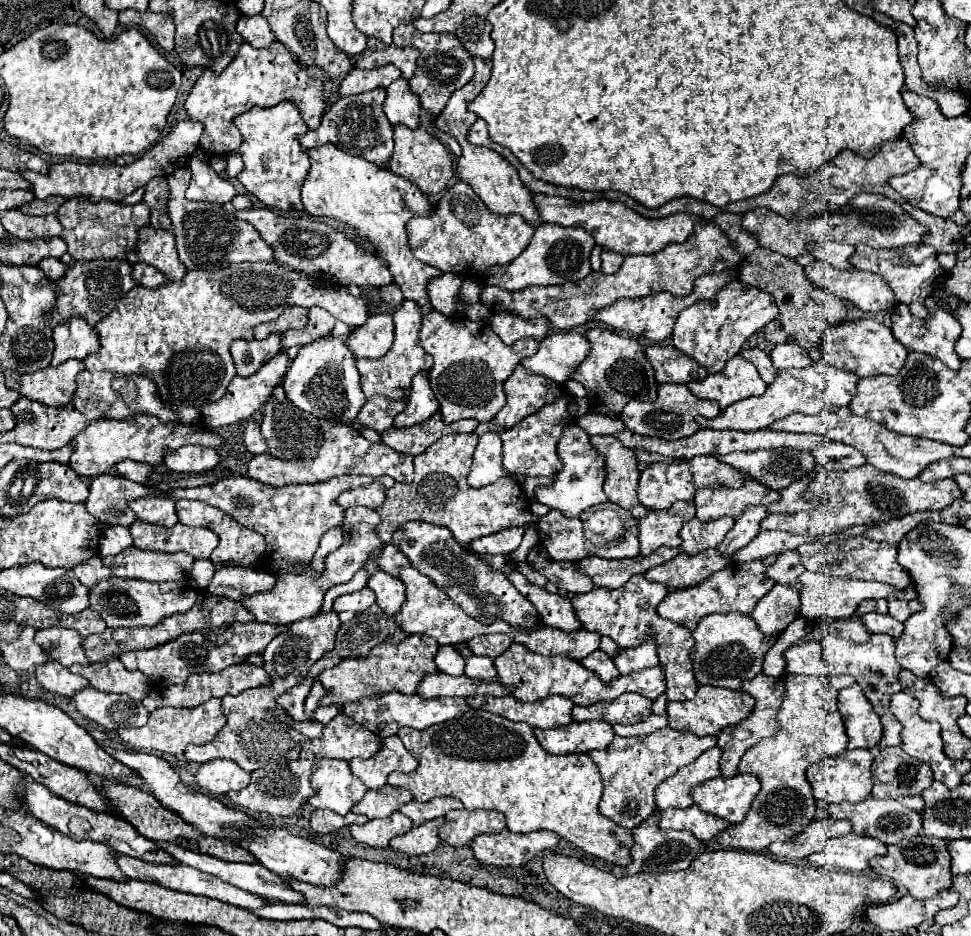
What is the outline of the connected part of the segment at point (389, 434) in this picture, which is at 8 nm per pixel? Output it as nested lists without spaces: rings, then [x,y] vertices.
[[[436,412],[428,422],[422,422],[420,426],[412,426],[412,428],[388,428],[384,430],[380,436],[382,436],[382,442],[390,448],[394,448],[396,452],[402,452],[402,454],[410,454],[410,456],[416,456],[416,454],[424,454],[426,448],[430,444],[434,444],[438,438],[446,436],[446,434],[466,434],[466,432],[472,432],[476,430],[478,422],[476,420],[460,420],[458,424],[444,424],[444,420],[440,418],[440,412]]]

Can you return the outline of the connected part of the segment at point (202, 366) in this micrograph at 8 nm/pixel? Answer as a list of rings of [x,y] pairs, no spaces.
[[[240,262],[214,272],[192,270],[186,272],[182,280],[164,282],[164,286],[160,288],[144,288],[144,286],[132,288],[118,302],[116,310],[112,310],[112,314],[108,314],[102,322],[94,326],[102,346],[94,356],[88,356],[84,364],[90,372],[106,370],[114,374],[144,374],[156,384],[158,394],[164,402],[200,408],[206,402],[216,402],[218,398],[222,398],[226,394],[230,380],[236,376],[234,362],[230,356],[230,344],[238,338],[252,340],[254,338],[252,330],[258,324],[276,320],[288,306],[302,306],[302,308],[322,306],[336,320],[354,328],[366,322],[372,310],[364,294],[356,298],[344,286],[312,280],[304,274],[282,268],[276,262]]]

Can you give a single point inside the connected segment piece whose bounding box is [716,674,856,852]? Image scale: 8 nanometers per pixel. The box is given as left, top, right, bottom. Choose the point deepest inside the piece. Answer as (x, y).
(812, 729)

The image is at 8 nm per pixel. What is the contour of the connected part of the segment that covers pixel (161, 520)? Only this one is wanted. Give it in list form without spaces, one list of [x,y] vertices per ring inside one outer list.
[[[150,494],[148,498],[138,498],[128,504],[140,520],[146,520],[150,524],[160,524],[160,526],[174,526],[178,524],[178,516],[174,510],[174,500],[164,496],[164,494]]]

